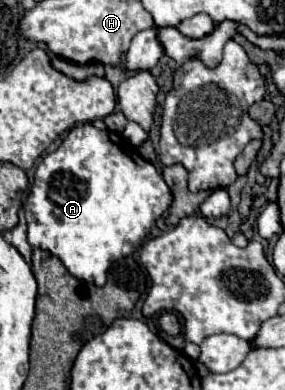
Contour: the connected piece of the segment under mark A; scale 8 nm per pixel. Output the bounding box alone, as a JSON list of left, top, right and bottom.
[24,123,170,287]

